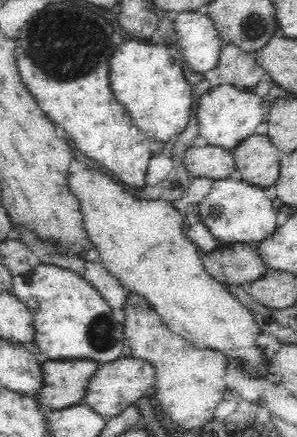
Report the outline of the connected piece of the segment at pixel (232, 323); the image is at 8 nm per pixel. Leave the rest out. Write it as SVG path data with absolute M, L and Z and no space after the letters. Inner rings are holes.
M95 168L86 169L82 173L72 173L68 177L68 185L72 185L72 193L80 201L83 226L88 239L96 248L101 264L115 277L128 292L136 292L144 296L162 321L174 333L181 335L198 349L211 349L222 352L225 357L238 361L246 359L256 365L260 375L270 375L266 367L266 353L262 353L254 345L254 337L259 335L260 328L255 317L228 290L225 285L216 281L205 269L201 261L200 249L188 242L183 225L183 216L171 204L162 200L134 199L122 189L105 171Z

